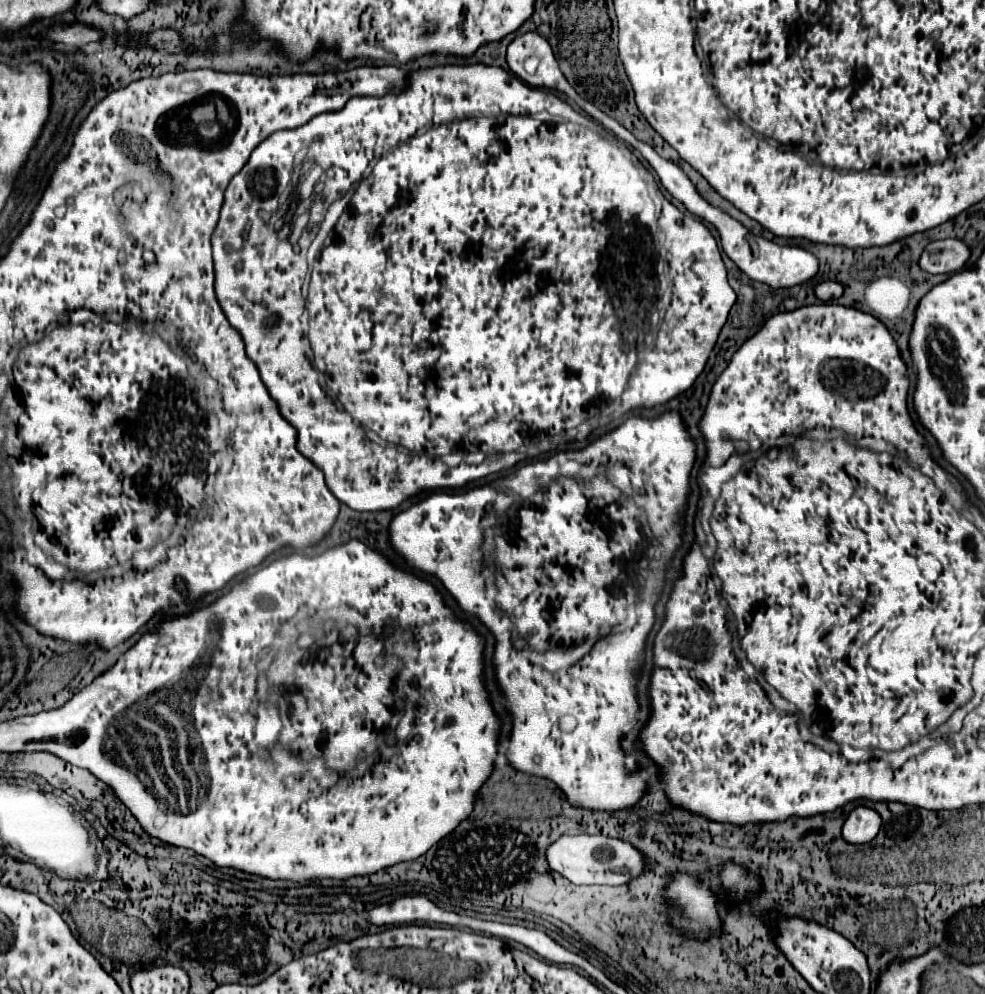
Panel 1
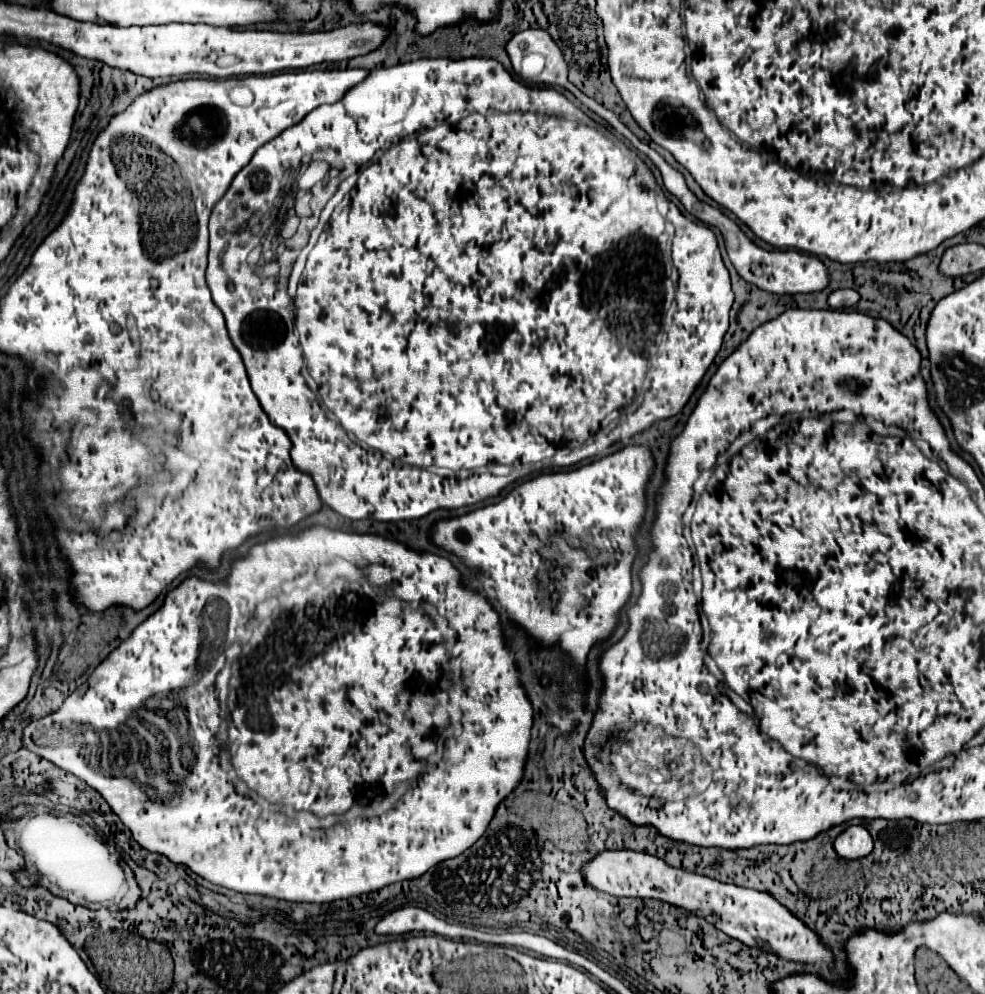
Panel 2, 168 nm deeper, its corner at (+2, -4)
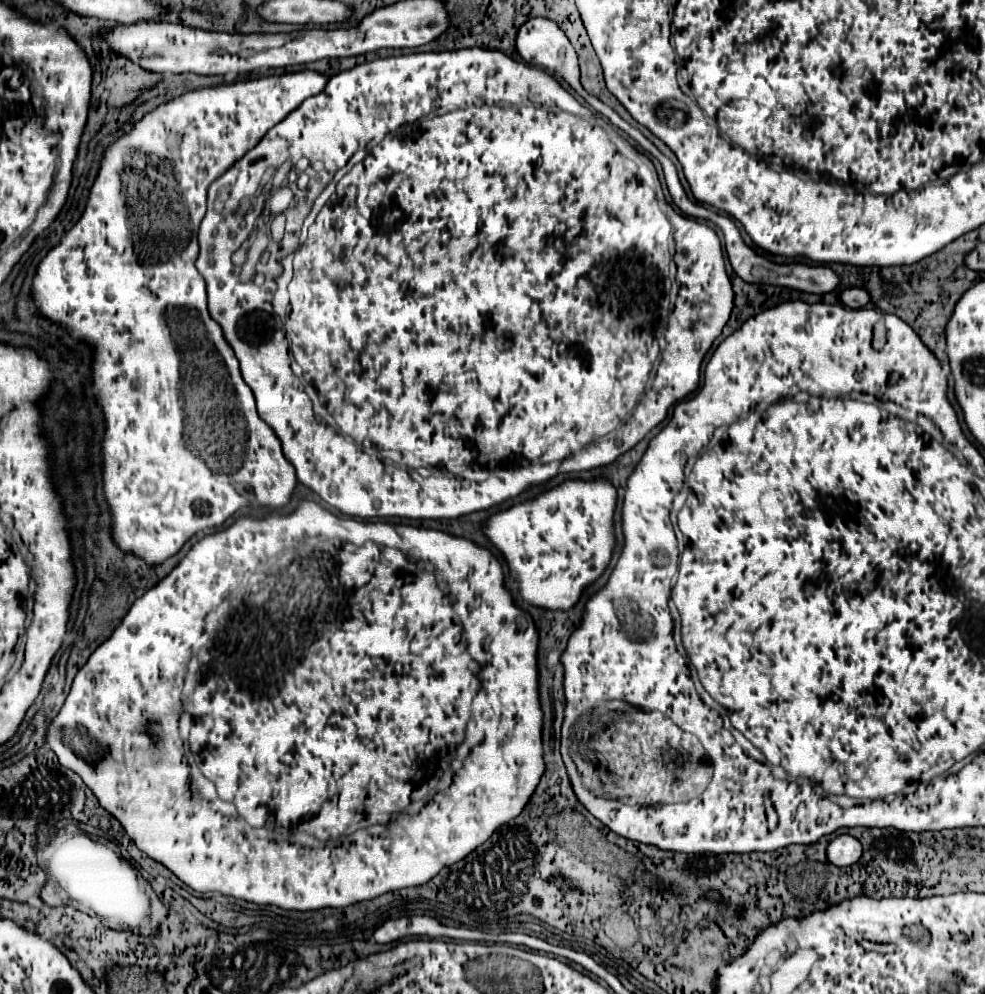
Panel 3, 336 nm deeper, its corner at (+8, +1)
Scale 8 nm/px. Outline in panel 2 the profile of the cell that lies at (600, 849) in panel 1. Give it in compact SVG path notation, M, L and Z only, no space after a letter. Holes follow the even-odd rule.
M631 850L601 852L589 864L583 866L583 874L587 884L601 892L609 892L613 896L655 898L655 900L663 900L667 904L685 908L689 912L695 912L697 916L705 918L709 924L713 924L721 932L729 934L731 938L747 946L769 950L795 962L813 964L815 970L831 962L831 954L821 944L819 936L807 926L803 926L799 918L795 918L785 906L781 906L767 892L739 888L735 884L723 884L707 876L673 868L665 864L661 858L647 856L643 852L631 852Z

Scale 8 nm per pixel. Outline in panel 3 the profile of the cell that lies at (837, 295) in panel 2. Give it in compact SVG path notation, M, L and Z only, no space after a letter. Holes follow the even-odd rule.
M847 287L839 293L839 301L847 307L853 307L853 309L859 309L859 307L865 307L867 301L869 301L869 293L861 287Z

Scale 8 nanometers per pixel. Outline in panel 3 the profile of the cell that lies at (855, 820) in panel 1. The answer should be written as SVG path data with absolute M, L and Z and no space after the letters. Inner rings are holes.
M851 835L835 837L827 847L827 859L837 867L847 867L857 863L861 853L863 853L861 843Z

